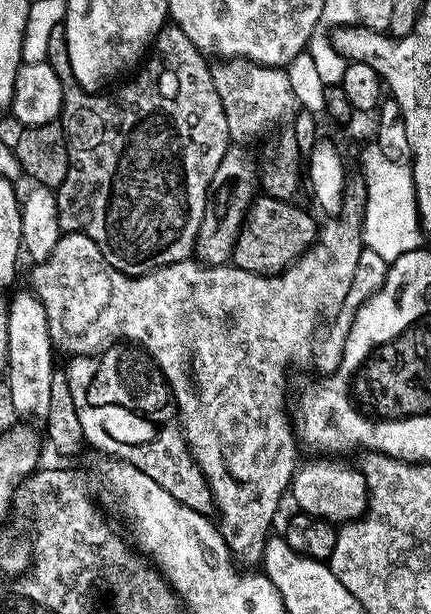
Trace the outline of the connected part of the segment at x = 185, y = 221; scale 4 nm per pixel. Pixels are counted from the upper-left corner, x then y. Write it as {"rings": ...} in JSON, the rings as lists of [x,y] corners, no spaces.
{"rings":[[[167,24],[155,36],[144,65],[133,75],[133,78],[135,77],[134,82],[127,81],[125,84],[122,84],[127,84],[127,86],[119,85],[117,87],[119,90],[115,94],[110,94],[111,92],[91,92],[79,88],[77,80],[74,79],[70,71],[65,25],[52,28],[52,36],[48,39],[46,61],[49,62],[50,67],[56,72],[56,76],[60,76],[60,84],[64,92],[60,125],[66,134],[68,156],[70,157],[66,179],[62,181],[61,186],[57,187],[56,190],[60,228],[64,232],[71,234],[86,234],[102,249],[102,255],[108,260],[108,264],[112,264],[112,268],[116,268],[125,274],[133,274],[135,276],[149,274],[150,271],[159,270],[162,266],[171,266],[177,262],[187,261],[194,254],[194,241],[200,232],[200,222],[204,220],[206,198],[210,195],[210,181],[216,172],[216,167],[220,165],[220,160],[224,160],[226,151],[232,145],[228,132],[228,122],[224,116],[224,108],[221,107],[220,97],[217,96],[216,86],[213,84],[212,66],[208,61],[207,55],[198,50],[196,44],[192,44],[192,40],[188,40],[188,36],[184,36],[184,32],[180,32],[178,26]]]}

